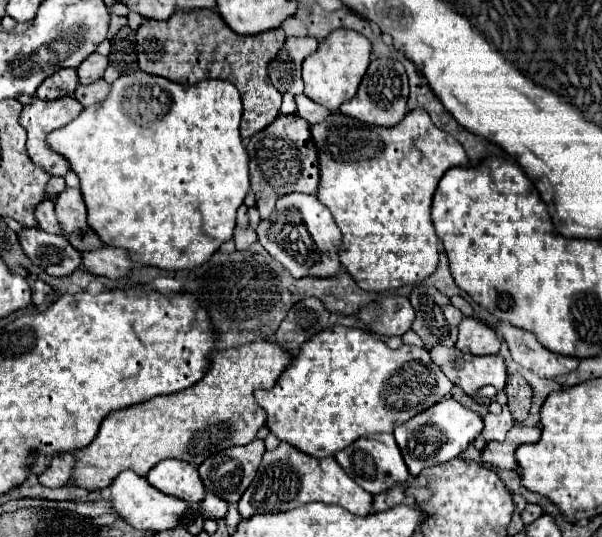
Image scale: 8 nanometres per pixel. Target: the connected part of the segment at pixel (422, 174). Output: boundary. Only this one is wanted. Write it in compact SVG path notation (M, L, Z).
M418 107L414 111L410 111L398 125L394 127L376 127L376 125L368 125L364 121L356 121L340 111L334 111L330 117L326 117L322 123L314 123L310 125L310 137L314 147L318 149L318 165L320 165L320 183L316 189L316 197L330 209L338 229L342 231L342 249L340 249L340 263L346 267L346 271L352 275L352 279L358 283L358 287L362 287L364 291L386 291L386 289L398 289L402 285L416 285L422 283L428 275L432 275L438 267L438 235L434 231L432 219L430 219L430 205L432 205L432 195L436 191L438 181L442 179L442 175L450 169L450 167L466 167L468 165L468 157L464 153L464 147L450 137L448 133L440 131L432 121L430 115Z

